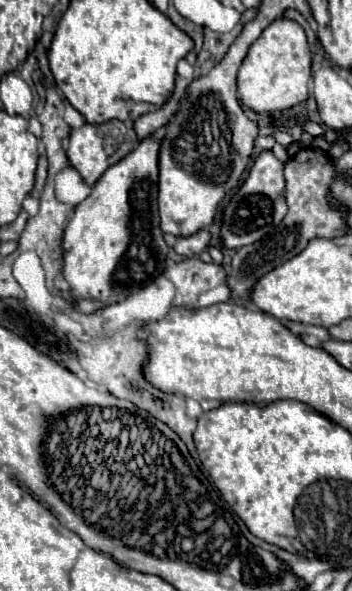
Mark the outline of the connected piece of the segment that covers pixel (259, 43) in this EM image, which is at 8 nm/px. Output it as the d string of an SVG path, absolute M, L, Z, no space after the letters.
M275 19L261 37L249 47L237 73L237 91L241 103L257 113L283 111L307 101L311 81L311 51L301 25L291 19Z

